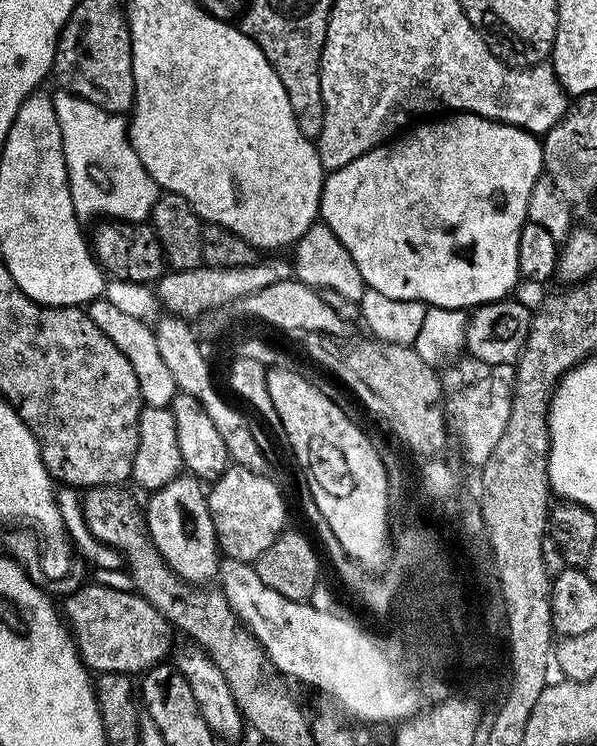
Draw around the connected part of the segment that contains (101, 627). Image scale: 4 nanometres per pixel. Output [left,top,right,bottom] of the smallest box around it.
[62,582,173,674]

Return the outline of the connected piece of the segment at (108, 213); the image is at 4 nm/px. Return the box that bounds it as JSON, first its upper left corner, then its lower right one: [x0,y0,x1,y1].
[52,90,162,222]

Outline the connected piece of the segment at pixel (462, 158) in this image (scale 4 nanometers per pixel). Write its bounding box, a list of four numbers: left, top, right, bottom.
[319,112,544,310]

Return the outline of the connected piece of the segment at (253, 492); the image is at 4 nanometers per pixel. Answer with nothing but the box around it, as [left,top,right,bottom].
[207,464,288,564]

